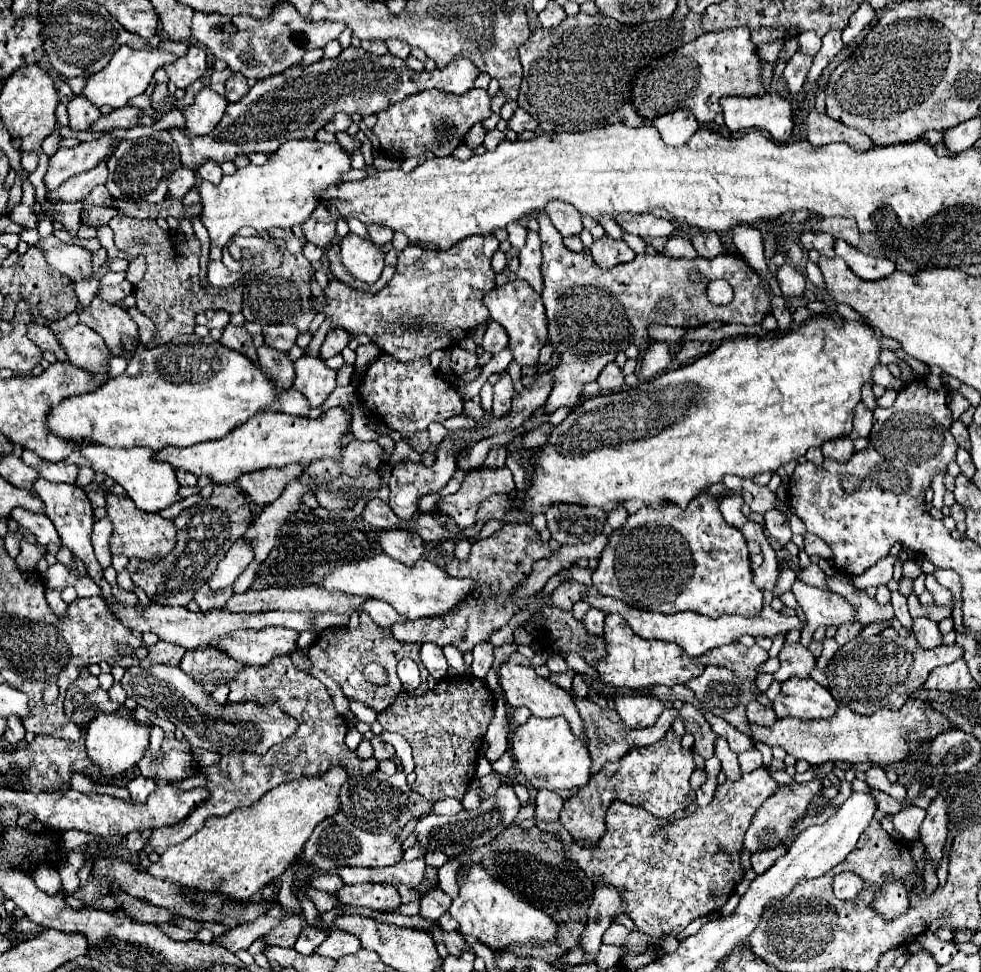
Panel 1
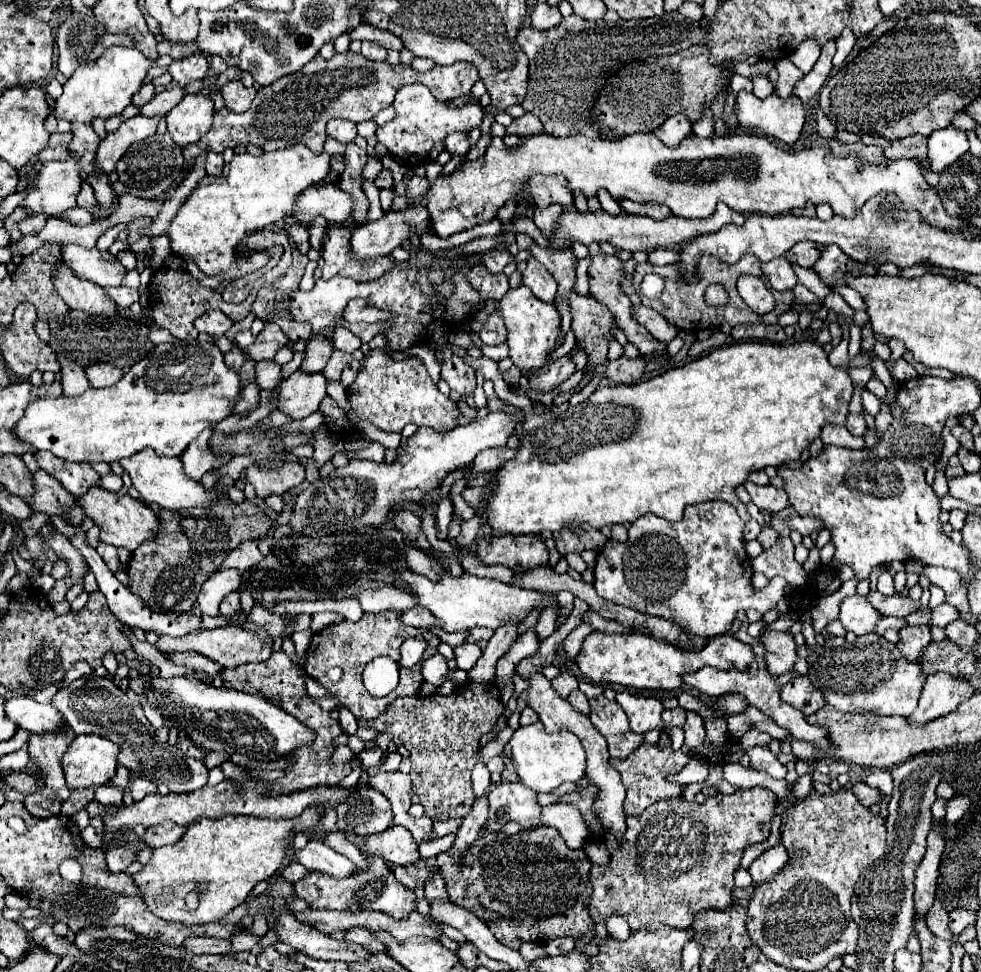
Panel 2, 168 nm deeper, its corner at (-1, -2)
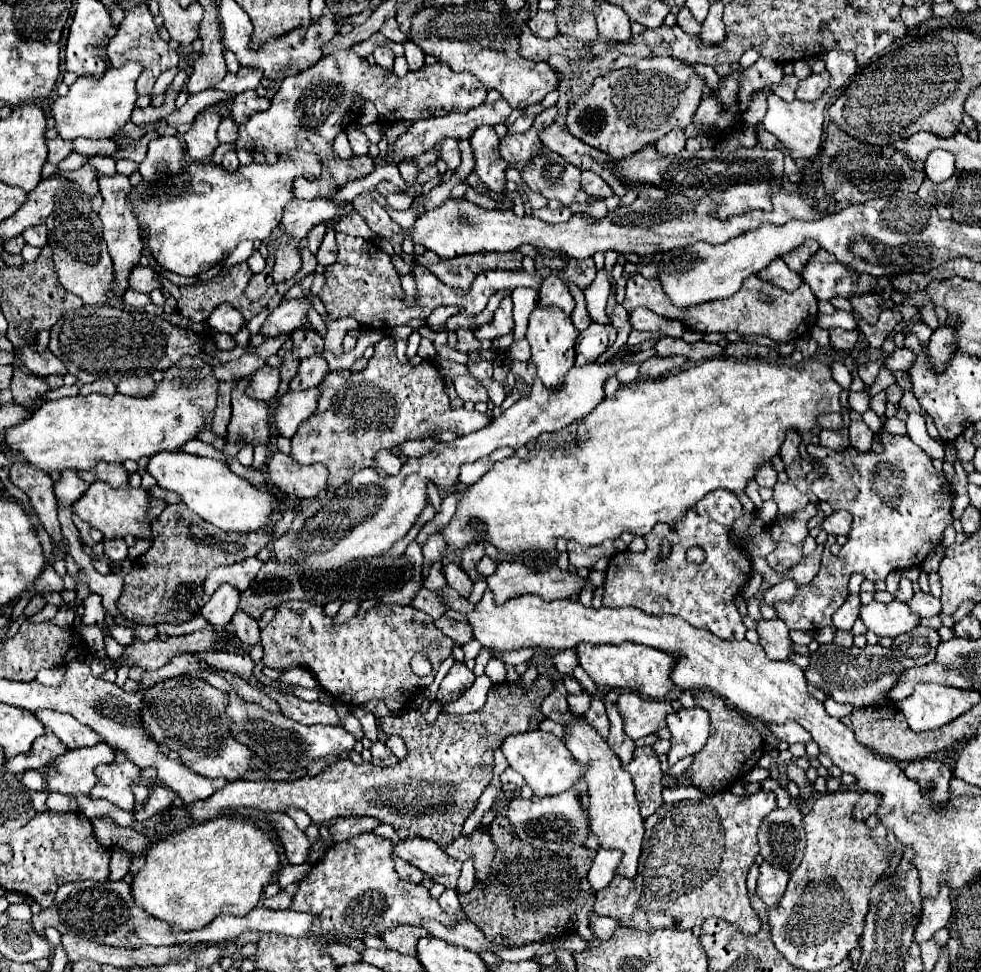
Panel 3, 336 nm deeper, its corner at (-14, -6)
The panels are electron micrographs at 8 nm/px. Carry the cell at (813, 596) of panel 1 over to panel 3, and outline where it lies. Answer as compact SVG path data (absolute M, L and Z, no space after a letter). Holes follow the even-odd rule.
M871 601L869 605L861 607L859 617L863 619L865 627L877 637L897 637L911 631L919 623L919 617L915 617L915 613L911 613L909 607L899 601Z

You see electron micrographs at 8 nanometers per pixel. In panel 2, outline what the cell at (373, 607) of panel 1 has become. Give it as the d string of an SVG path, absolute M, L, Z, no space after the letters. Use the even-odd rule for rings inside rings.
M414 607L410 611L404 611L400 615L400 621L404 625L412 625L412 627L422 627L422 629L430 629L430 627L438 627L438 619L434 619L434 615L430 615L430 611L426 611L426 607Z

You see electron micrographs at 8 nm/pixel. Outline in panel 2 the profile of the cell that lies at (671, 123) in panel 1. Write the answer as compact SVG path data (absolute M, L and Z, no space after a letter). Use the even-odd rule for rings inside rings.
M674 115L674 117L668 117L656 131L654 135L668 147L678 147L680 141L684 137L688 137L688 133L692 131L692 123L682 115Z

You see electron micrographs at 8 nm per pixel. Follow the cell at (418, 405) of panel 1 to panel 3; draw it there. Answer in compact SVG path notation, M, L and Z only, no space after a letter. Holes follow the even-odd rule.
M383 337L375 345L375 355L359 373L335 371L323 383L323 399L319 415L299 427L291 439L291 457L301 465L321 463L329 469L329 487L339 487L363 467L375 467L373 455L389 449L399 455L397 445L409 439L423 439L441 431L469 435L485 427L491 419L475 409L453 409L445 393L443 377L429 363L399 363L391 337Z

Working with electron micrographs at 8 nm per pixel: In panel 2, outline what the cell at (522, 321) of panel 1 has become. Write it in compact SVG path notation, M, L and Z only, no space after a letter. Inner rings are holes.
M520 285L504 295L504 299L498 303L498 309L502 311L508 327L508 347L514 365L520 371L544 367L560 343L560 313L556 307L552 303L540 301L528 287Z

